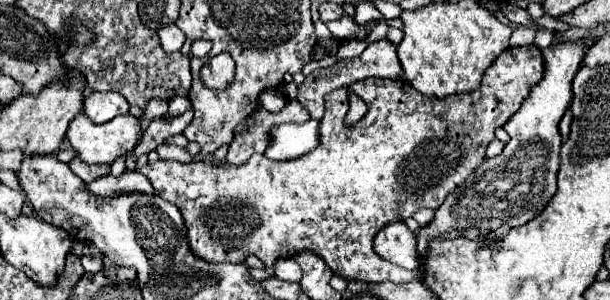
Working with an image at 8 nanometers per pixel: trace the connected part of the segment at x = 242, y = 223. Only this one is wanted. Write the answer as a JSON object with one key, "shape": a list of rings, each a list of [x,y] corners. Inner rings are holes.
{"shape":[[[516,46],[504,50],[486,70],[482,86],[468,94],[434,98],[414,90],[404,80],[366,78],[354,82],[346,90],[332,90],[326,94],[326,112],[320,120],[320,144],[298,160],[270,162],[266,156],[254,154],[246,164],[222,166],[212,162],[182,164],[158,158],[146,166],[136,166],[136,170],[148,176],[158,196],[180,208],[188,228],[190,248],[206,262],[244,262],[248,254],[254,254],[266,266],[272,266],[280,258],[290,258],[302,250],[310,250],[318,254],[334,274],[348,280],[410,282],[420,278],[420,270],[410,272],[376,256],[372,250],[376,232],[394,220],[410,218],[420,208],[436,210],[446,196],[484,162],[484,152],[494,140],[494,130],[508,122],[542,76],[542,52],[536,46]],[[348,90],[368,104],[368,114],[356,126],[344,124]]]}

